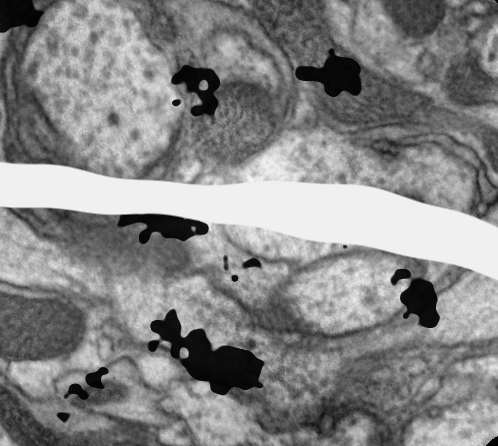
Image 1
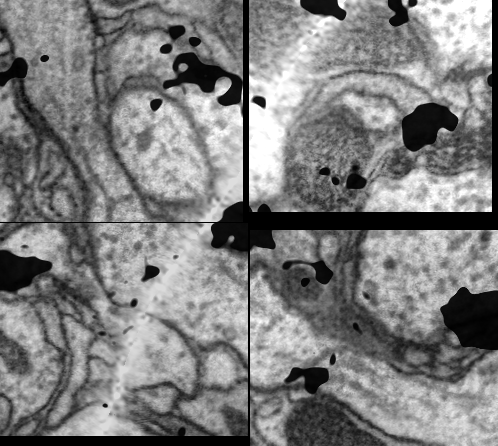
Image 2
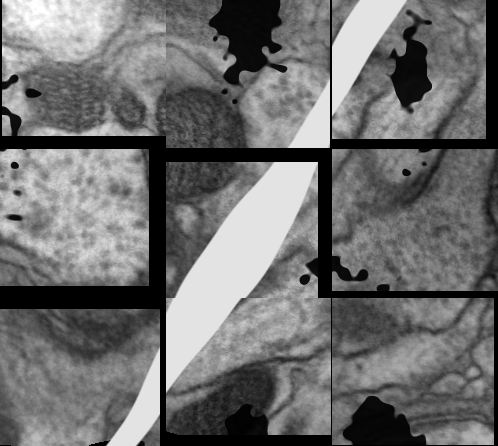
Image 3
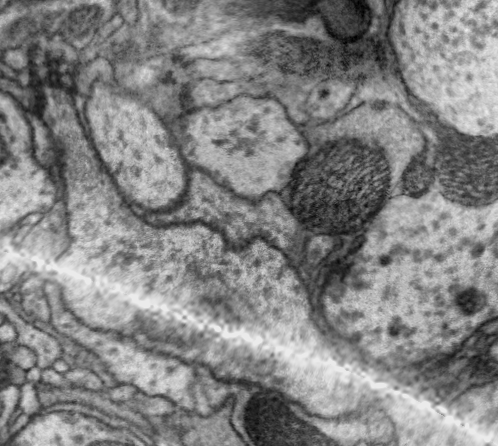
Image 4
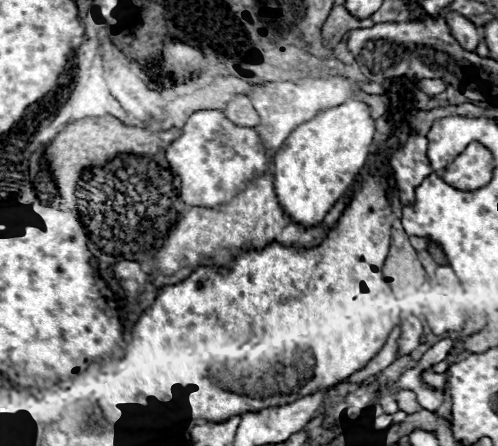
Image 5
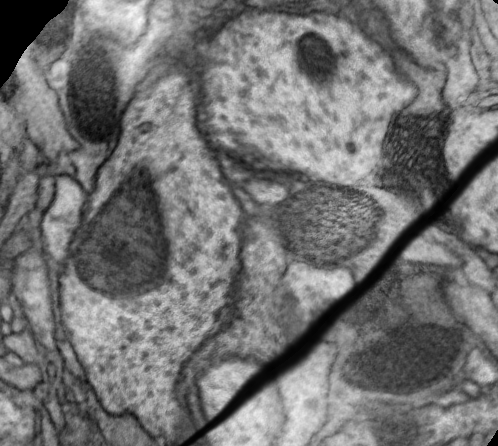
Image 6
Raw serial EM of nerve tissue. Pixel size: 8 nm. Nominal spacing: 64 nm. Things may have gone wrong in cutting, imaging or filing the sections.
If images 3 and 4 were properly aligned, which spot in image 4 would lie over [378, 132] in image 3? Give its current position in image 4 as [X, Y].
[168, 166]

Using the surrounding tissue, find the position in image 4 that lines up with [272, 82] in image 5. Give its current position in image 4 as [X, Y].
[176, 52]

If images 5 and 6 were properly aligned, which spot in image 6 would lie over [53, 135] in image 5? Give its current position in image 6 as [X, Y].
[423, 202]

